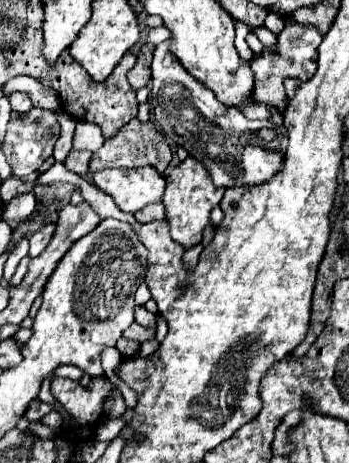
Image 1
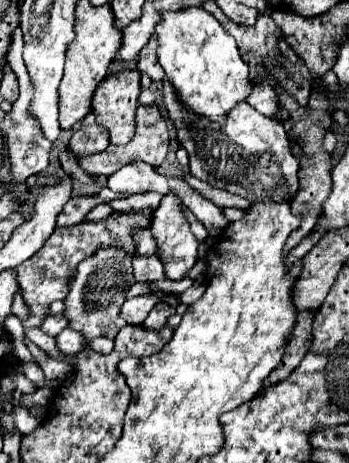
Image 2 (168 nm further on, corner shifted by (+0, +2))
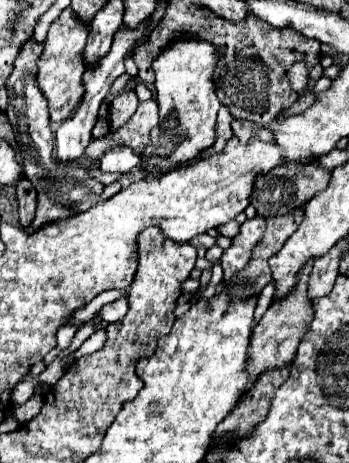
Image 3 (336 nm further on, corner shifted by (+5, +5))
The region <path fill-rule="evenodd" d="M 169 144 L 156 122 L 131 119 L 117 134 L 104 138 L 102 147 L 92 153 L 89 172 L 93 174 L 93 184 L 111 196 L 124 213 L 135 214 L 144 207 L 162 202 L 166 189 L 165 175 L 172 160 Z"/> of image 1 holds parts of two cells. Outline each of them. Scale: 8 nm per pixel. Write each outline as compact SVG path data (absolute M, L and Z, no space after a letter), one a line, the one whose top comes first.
M137 118L131 119L123 125L117 134L104 138L104 143L98 151L92 153L89 162L89 172L97 172L107 168L141 168L151 166L164 175L167 175L168 165L172 160L170 143L160 131L156 122L149 120L140 122Z
M151 166L107 168L92 174L93 184L111 196L124 213L135 214L153 203L160 203L165 194L165 175Z

